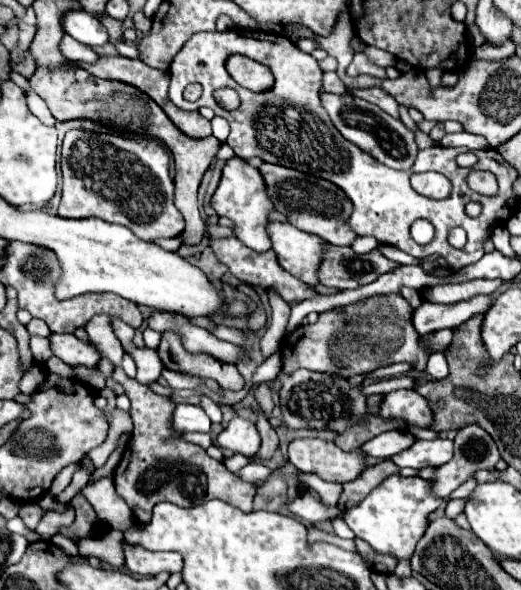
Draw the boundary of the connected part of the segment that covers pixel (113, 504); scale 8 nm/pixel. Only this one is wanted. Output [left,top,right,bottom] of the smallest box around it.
[82,478,134,532]

